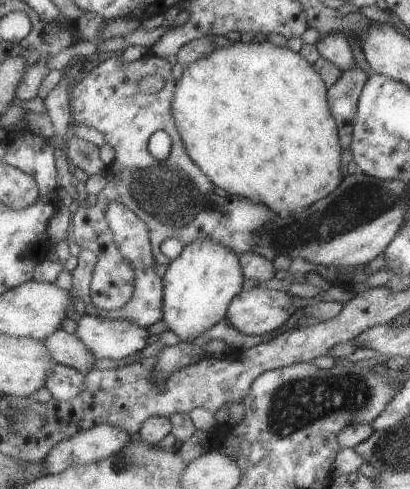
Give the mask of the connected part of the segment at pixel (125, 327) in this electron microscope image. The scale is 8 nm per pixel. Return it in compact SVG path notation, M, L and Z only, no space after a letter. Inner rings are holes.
M85 314L78 323L77 335L88 344L96 358L124 360L149 346L148 340L154 334L132 320Z

